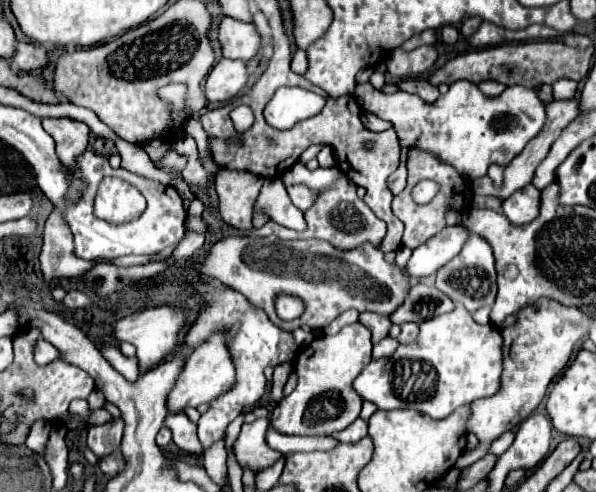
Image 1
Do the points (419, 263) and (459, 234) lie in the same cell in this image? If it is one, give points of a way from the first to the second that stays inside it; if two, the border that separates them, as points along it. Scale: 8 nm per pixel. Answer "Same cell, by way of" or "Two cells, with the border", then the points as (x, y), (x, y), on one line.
Same cell, by way of (441, 256)

